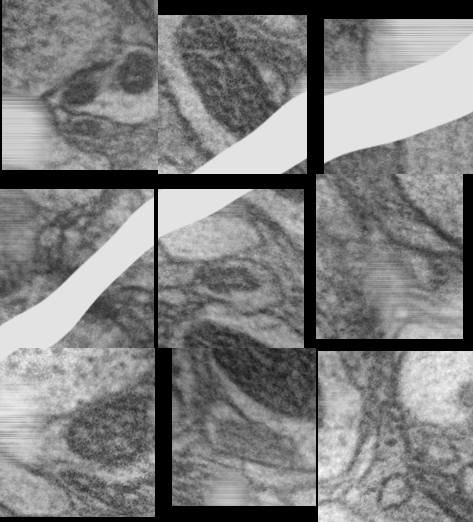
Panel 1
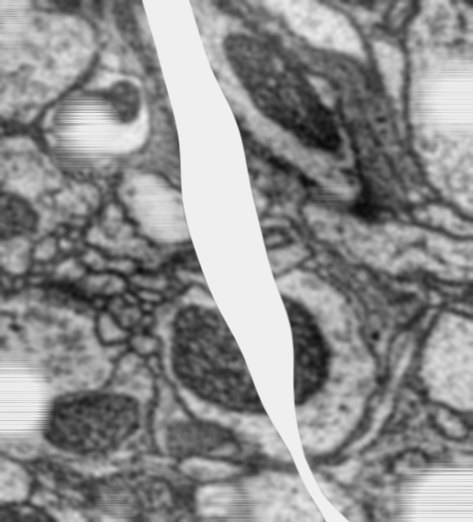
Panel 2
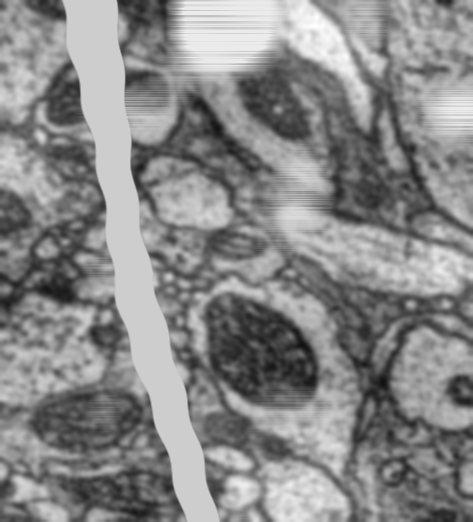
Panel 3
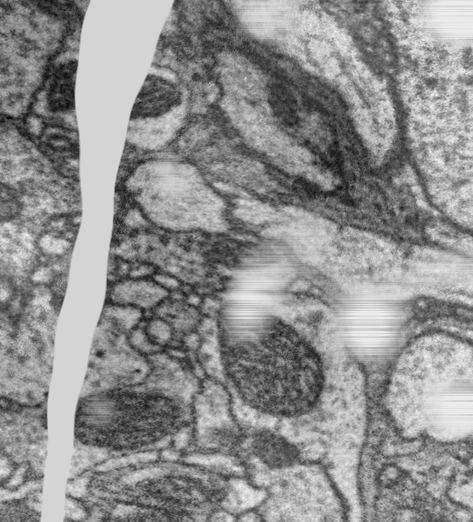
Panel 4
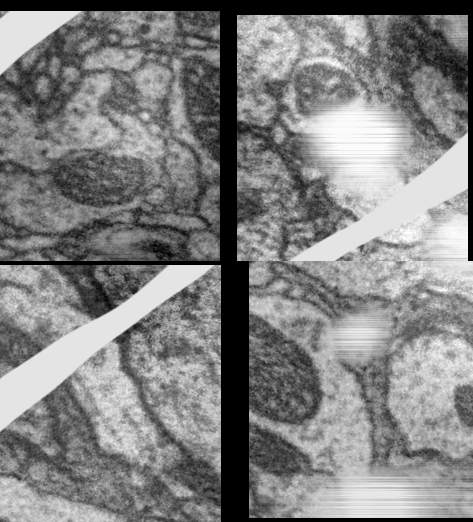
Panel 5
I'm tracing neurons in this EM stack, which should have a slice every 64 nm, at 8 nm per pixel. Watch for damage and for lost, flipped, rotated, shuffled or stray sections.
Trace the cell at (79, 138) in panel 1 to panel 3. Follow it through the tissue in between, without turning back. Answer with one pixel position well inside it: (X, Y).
(66, 153)

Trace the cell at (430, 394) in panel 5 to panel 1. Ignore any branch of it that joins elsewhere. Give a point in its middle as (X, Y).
(441, 378)

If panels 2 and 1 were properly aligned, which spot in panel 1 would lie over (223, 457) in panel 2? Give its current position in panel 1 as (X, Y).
(270, 465)

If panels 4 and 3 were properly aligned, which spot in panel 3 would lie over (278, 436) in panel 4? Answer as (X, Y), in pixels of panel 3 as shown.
(271, 429)

